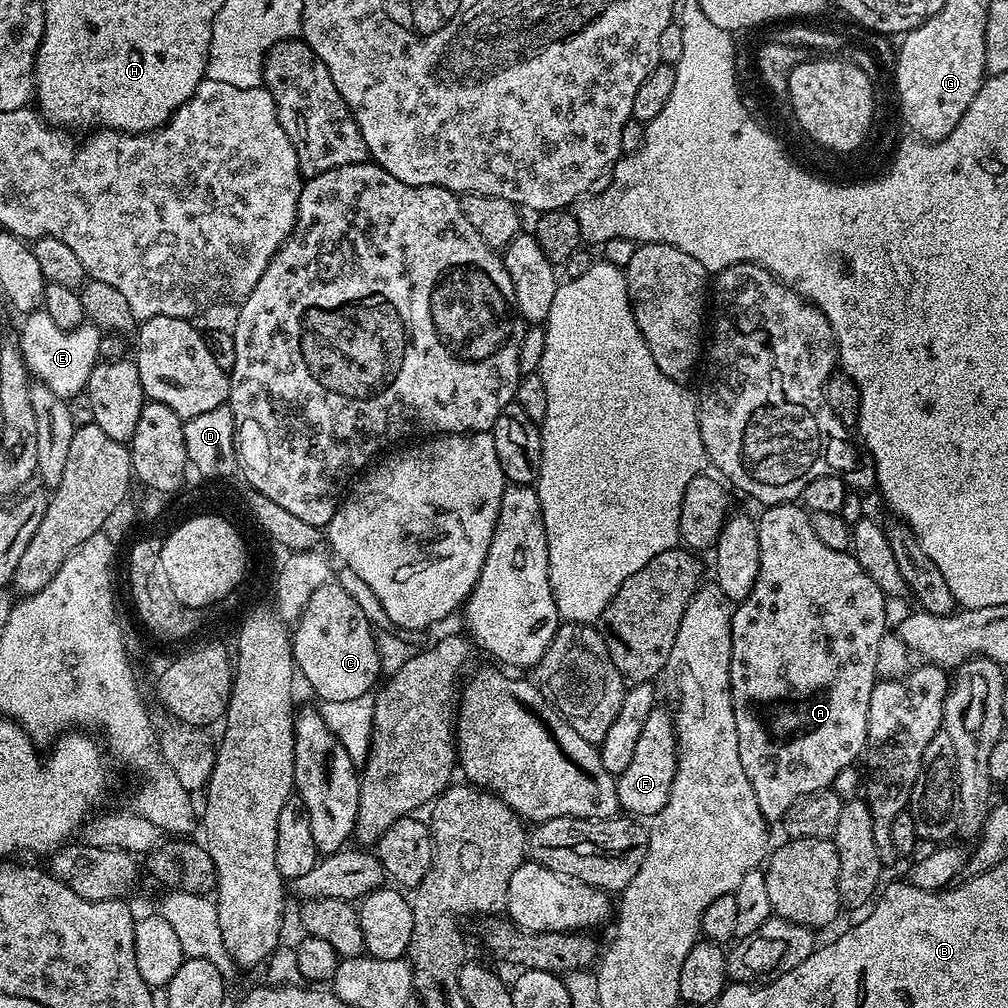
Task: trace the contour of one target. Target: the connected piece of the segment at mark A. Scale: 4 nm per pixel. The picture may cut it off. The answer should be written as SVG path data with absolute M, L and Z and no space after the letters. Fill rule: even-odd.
M799 503L769 504L758 516L758 546L760 547L760 565L758 582L746 599L735 605L732 613L732 657L730 658L730 686L732 687L732 709L734 722L738 730L738 758L742 758L742 770L754 786L754 796L758 798L758 808L764 819L769 822L783 821L784 816L806 794L814 794L823 788L832 788L838 774L856 764L860 752L865 751L868 743L868 715L870 714L870 694L878 683L876 667L878 666L878 642L882 642L884 633L889 627L888 608L884 591L858 566L851 551L839 552L830 550L814 534L810 526L810 515Z

